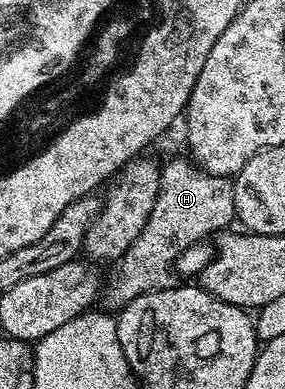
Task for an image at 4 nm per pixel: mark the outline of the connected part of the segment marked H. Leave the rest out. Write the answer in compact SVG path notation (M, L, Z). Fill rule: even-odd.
M184 158L163 163L160 191L154 200L154 206L150 208L146 224L142 232L138 232L138 240L134 240L124 257L119 259L115 267L116 275L109 282L107 279L103 287L102 306L104 302L105 311L119 312L134 300L138 300L138 296L169 290L177 285L178 278L172 271L176 261L195 242L200 242L211 234L219 235L231 227L228 225L233 225L236 209L232 182L228 178L206 174L195 162Z

